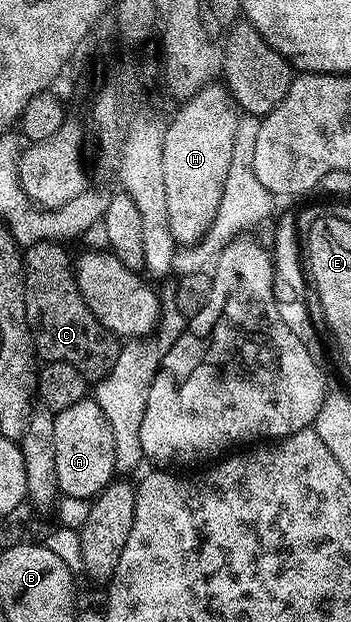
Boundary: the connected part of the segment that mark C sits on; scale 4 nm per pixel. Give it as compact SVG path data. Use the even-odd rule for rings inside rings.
M37 242L26 245L23 253L25 266L25 314L29 318L29 330L35 343L35 355L40 361L56 360L69 362L69 366L77 366L81 374L89 382L103 380L117 362L117 354L121 347L120 337L110 332L89 310L89 306L81 298L81 290L75 281L72 268L72 257L67 257L67 252L59 242Z

